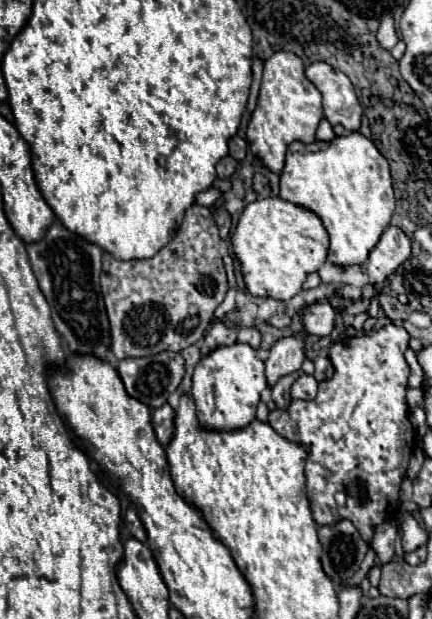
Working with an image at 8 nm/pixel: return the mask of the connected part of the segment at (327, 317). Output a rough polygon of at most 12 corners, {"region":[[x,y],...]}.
{"region":[[326,304],[304,310],[304,330],[328,336],[338,310]]}

